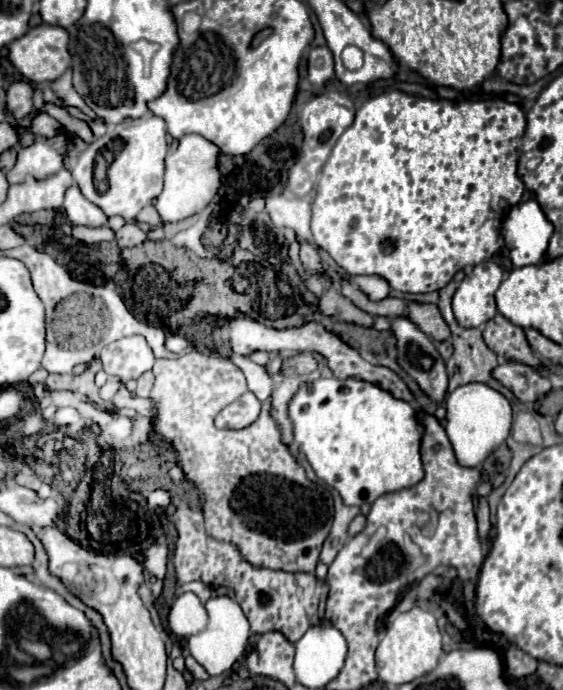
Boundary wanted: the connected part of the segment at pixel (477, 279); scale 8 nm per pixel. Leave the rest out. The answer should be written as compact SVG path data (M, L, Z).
M494 259L472 267L472 271L466 273L462 283L458 285L452 299L456 321L462 327L480 327L490 321L498 313L494 293L500 283L502 269Z

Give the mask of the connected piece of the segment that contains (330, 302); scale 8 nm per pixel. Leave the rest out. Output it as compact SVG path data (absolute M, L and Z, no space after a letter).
M326 289L326 293L320 299L320 311L324 315L336 317L338 321L354 323L360 327L374 327L374 317L356 309L356 305L352 305L346 297L336 293L336 289Z

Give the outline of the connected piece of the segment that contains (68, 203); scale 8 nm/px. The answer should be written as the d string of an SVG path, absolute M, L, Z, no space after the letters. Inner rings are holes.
M72 185L64 199L64 209L68 213L68 219L72 225L86 225L86 227L106 227L108 217L100 207L90 203L76 185Z

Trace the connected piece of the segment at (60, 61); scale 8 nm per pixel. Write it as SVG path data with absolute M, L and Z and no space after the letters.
M38 25L30 29L24 37L10 45L10 61L16 71L30 83L50 83L56 81L70 67L68 53L68 31L58 25Z

